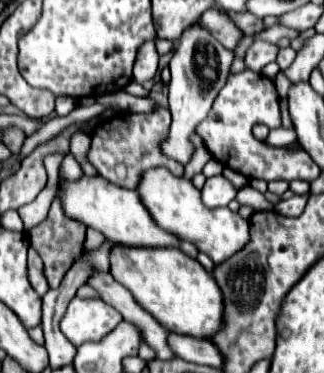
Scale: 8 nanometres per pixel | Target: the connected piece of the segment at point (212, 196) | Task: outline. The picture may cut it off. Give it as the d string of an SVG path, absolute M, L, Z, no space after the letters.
M213 176L207 178L201 190L201 200L207 208L219 208L219 206L227 206L235 198L235 194L237 190L231 186L229 180L225 180L223 176Z

